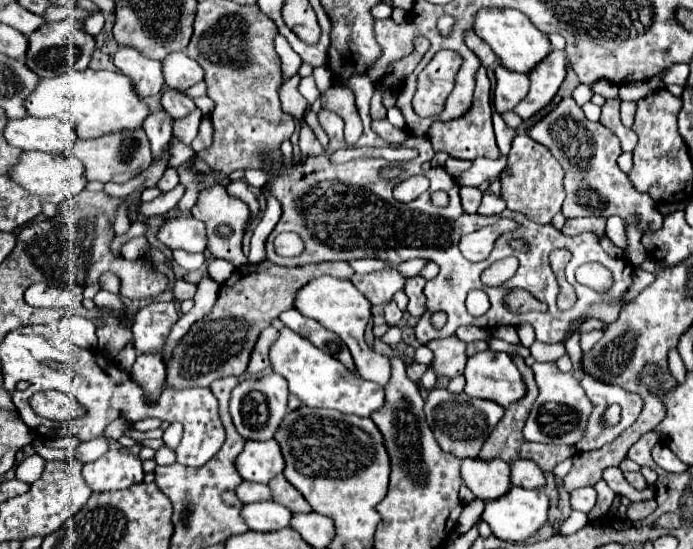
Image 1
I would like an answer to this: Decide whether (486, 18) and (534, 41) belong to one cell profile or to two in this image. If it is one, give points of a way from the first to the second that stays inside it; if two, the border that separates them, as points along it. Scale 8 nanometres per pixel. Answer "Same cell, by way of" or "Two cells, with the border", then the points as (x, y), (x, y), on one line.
Same cell, by way of (512, 36)

